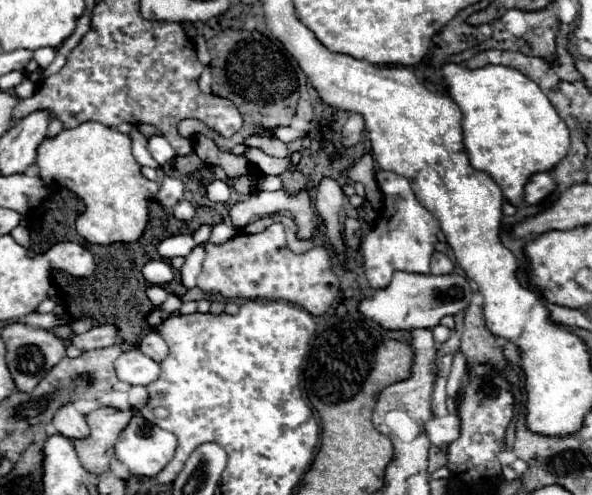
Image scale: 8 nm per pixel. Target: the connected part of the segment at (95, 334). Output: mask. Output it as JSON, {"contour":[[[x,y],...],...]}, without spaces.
{"contour":[[[101,325],[101,327],[93,327],[87,333],[81,335],[73,335],[71,339],[65,339],[65,343],[75,345],[81,351],[89,351],[89,349],[101,349],[101,347],[109,347],[117,341],[117,329],[111,325]]]}

